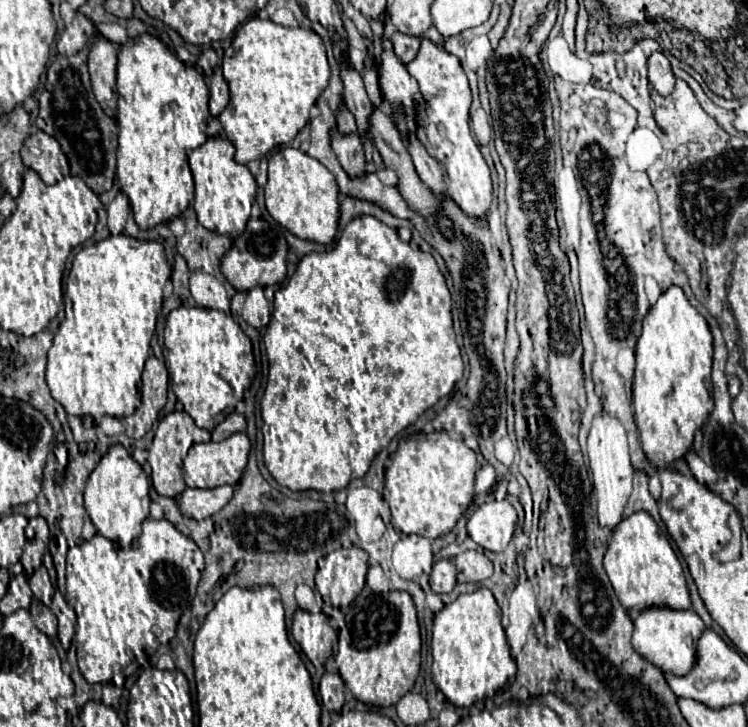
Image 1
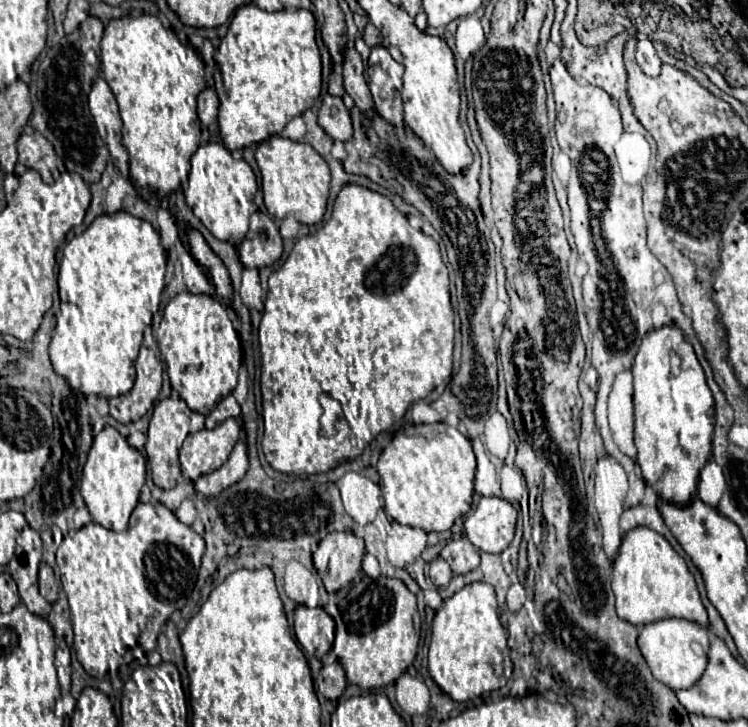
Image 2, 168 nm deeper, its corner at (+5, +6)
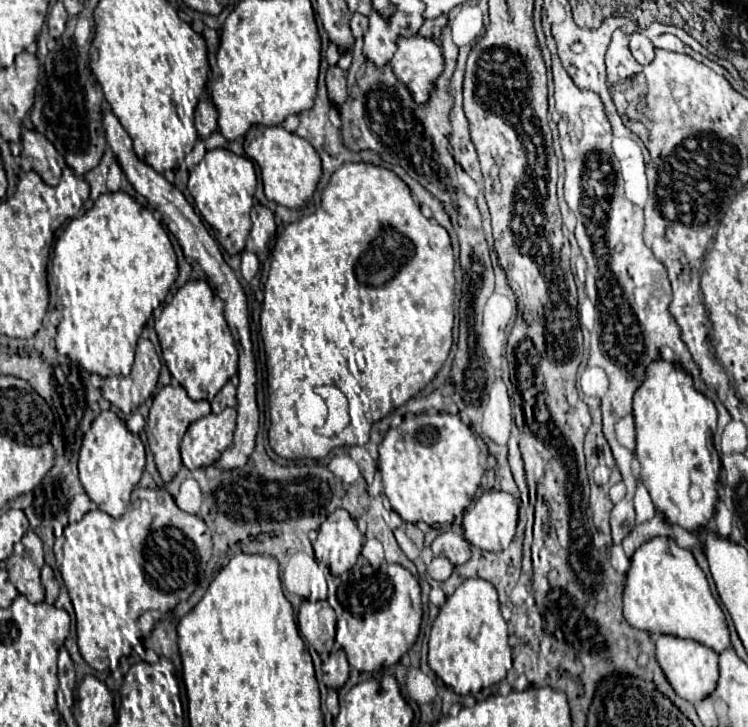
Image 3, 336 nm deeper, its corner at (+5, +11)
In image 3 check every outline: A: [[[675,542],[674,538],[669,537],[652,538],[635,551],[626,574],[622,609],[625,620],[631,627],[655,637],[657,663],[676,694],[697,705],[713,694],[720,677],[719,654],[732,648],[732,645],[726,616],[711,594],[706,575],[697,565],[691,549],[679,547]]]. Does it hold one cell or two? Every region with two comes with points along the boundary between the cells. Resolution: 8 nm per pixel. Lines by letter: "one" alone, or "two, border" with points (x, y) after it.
A: two, border (655, 637), (668, 634), (694, 639), (710, 647), (718, 655)

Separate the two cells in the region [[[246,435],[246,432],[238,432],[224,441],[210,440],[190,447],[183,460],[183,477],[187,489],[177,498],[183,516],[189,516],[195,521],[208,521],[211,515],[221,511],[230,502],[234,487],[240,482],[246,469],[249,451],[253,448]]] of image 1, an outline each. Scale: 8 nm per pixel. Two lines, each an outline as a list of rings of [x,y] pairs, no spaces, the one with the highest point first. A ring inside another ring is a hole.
[[[246,432],[230,435],[224,441],[197,443],[192,445],[184,459],[183,477],[187,488],[212,489],[213,487],[231,485],[236,486],[242,478],[247,466],[249,451],[252,443],[246,436]]]
[[[231,485],[212,489],[187,488],[177,498],[183,516],[195,521],[208,521],[211,515],[218,513],[230,502],[235,488]]]

